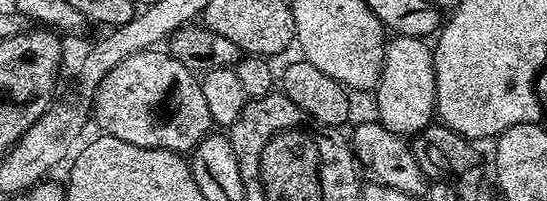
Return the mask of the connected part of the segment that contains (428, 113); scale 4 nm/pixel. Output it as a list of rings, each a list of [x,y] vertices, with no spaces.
[[[402,36],[392,37],[388,41],[387,52],[383,57],[383,71],[373,97],[375,106],[379,109],[378,121],[389,132],[400,136],[418,136],[425,127],[432,125],[436,117],[435,56],[432,47],[427,45],[424,39]]]

